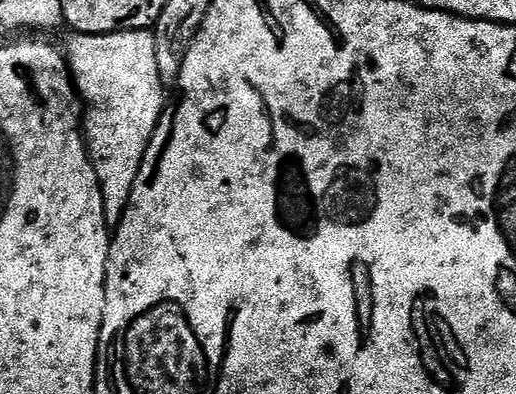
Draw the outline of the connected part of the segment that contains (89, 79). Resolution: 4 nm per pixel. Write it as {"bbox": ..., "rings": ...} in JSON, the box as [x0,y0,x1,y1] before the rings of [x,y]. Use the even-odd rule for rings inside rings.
{"bbox":[66,30,166,226],"rings":[[[148,30],[97,36],[78,32],[69,37],[66,59],[76,91],[86,105],[88,154],[104,195],[106,222],[115,226],[130,202],[136,175],[144,155],[153,147],[152,135],[164,112],[166,87],[159,80],[155,38]]]}

